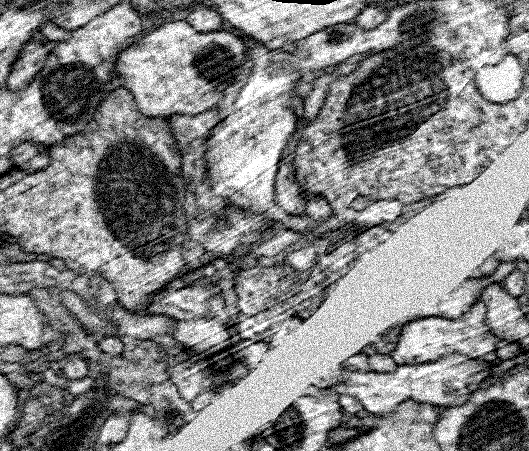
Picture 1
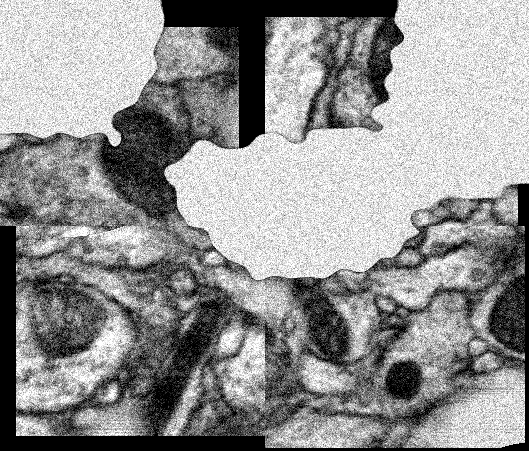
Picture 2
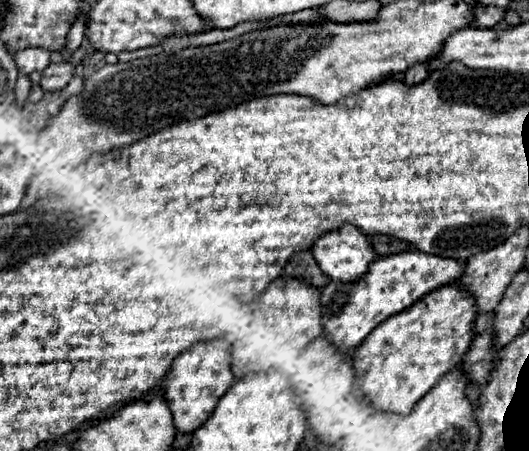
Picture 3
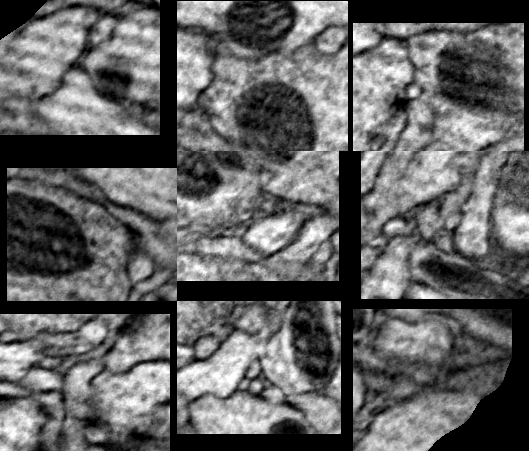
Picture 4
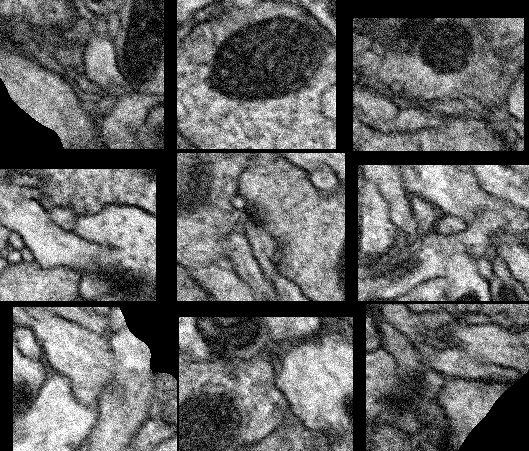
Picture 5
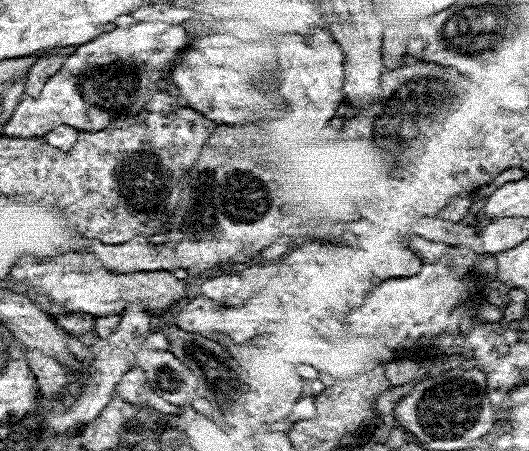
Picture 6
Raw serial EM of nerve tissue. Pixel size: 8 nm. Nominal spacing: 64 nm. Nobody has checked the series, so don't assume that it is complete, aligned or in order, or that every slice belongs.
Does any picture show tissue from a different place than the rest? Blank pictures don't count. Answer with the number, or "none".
3

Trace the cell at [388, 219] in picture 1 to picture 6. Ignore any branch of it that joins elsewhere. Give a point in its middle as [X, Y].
[436, 229]

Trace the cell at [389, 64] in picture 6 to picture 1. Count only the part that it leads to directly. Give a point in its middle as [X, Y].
[371, 17]

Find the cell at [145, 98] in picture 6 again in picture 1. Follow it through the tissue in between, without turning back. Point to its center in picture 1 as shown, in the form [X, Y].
[70, 89]

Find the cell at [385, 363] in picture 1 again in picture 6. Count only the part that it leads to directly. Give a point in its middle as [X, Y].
[333, 331]

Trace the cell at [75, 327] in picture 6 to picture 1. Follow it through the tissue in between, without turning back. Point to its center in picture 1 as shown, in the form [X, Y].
[77, 369]

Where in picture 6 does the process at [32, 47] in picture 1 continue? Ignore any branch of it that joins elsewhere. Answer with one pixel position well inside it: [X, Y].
[35, 81]

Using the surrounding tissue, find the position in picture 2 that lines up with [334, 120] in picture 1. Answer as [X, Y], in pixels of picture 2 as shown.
[364, 65]

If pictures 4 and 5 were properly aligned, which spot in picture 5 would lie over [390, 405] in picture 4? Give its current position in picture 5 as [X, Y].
[58, 75]

